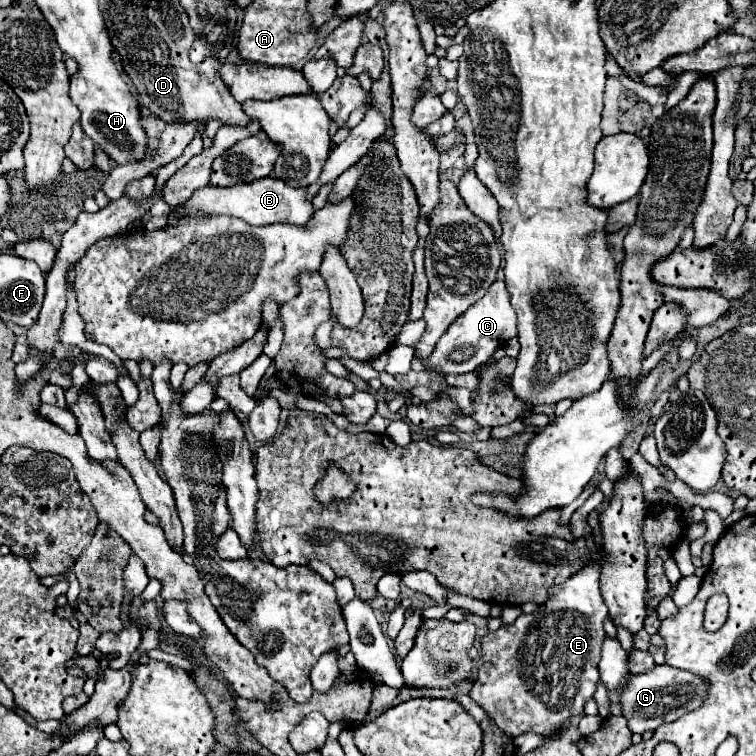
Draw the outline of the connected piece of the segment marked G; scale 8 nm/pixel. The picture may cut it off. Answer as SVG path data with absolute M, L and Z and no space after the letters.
M663 664L643 674L631 674L625 688L619 694L619 702L631 732L643 734L647 730L655 730L663 722L673 722L679 716L687 714L689 710L699 708L707 696L707 688L709 684L699 676L693 676L691 672Z

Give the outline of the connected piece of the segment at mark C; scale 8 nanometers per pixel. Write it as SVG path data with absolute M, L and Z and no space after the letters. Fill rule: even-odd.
M495 280L489 292L477 304L473 304L473 308L469 308L457 320L457 324L453 324L445 332L445 336L441 336L435 352L427 360L423 360L423 364L429 368L429 374L433 372L437 372L439 376L467 374L483 366L493 356L493 352L505 346L505 342L513 336L517 336L517 316L509 302L509 292L505 288L505 282Z

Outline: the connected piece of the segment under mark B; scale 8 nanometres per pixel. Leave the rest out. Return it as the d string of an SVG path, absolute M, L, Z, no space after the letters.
M267 176L261 180L249 182L249 184L235 184L229 188L207 184L205 188L199 188L199 192L193 192L193 196L183 204L183 208L177 208L177 212L171 210L167 222L179 224L179 220L183 220L187 216L195 216L197 212L227 214L227 216L239 218L251 226L269 226L269 224L305 226L307 220L311 220L311 216L313 216L313 204L305 198L305 188L291 188L283 180Z

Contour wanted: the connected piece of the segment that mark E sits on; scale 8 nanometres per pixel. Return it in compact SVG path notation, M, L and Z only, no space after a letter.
M595 488L595 492L585 500L577 512L573 512L569 520L569 528L573 538L583 538L591 550L591 560L579 572L569 576L559 586L549 590L549 598L531 614L521 614L513 624L501 626L497 632L489 632L481 640L483 664L479 668L477 680L469 692L469 696L489 714L489 718L511 738L523 732L535 732L541 736L549 736L573 716L581 714L585 702L593 696L595 686L599 682L599 654L605 638L603 620L607 616L607 606L599 592L599 564L597 564L597 548L593 540L593 528L589 528L589 514L603 502L603 492Z

